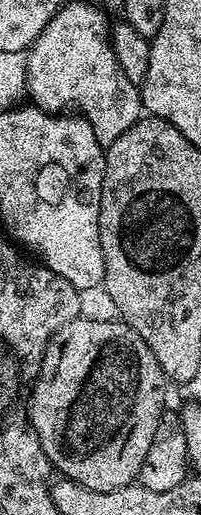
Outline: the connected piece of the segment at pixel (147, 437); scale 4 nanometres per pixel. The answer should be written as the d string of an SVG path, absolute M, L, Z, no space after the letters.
M80 317L67 325L62 331L58 342L59 346L55 346L56 344L48 345L43 355L43 368L39 371L39 377L35 379L32 385L29 399L31 428L37 432L45 456L51 461L52 467L58 473L59 470L63 473L60 475L64 479L76 482L78 486L83 486L87 490L113 492L114 490L120 490L122 486L132 485L138 479L141 464L145 464L145 456L149 454L149 444L153 444L153 436L157 436L157 424L162 422L165 417L165 411L163 411L163 385L165 385L165 379L162 368L157 364L157 356L153 356L153 352L145 344L145 340L141 340L141 336L137 331L122 320L98 322L97 320Z

